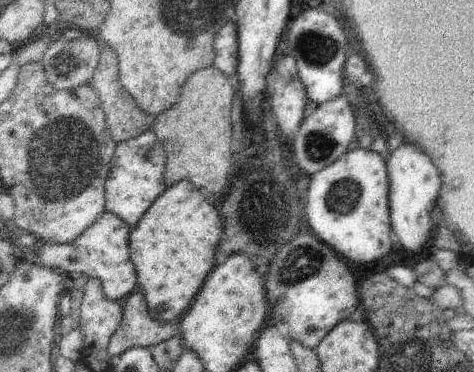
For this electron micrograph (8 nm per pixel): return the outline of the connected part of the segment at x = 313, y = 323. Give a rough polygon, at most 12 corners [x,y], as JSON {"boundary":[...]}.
{"boundary":[[306,233],[268,269],[270,314],[318,347],[362,304],[354,275]]}

